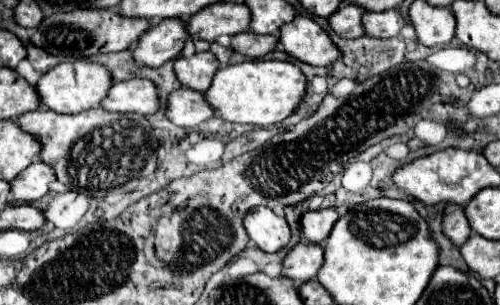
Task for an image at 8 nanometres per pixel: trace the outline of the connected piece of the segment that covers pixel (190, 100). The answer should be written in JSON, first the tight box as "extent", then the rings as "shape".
{"extent":[166,88,214,128],"shape":[[[190,88],[174,90],[166,100],[166,118],[176,126],[194,128],[212,116],[214,110],[206,104],[204,96]]]}

